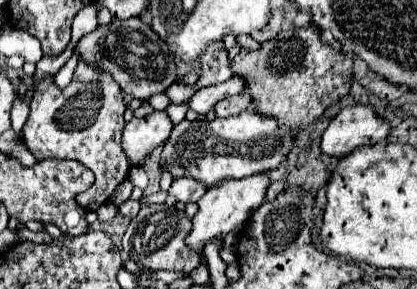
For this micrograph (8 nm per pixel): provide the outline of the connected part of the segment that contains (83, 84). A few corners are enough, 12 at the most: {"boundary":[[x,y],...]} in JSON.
{"boundary":[[78,62],[66,88],[44,78],[22,140],[36,160],[96,176],[96,210],[126,178],[126,106],[106,72]]}

